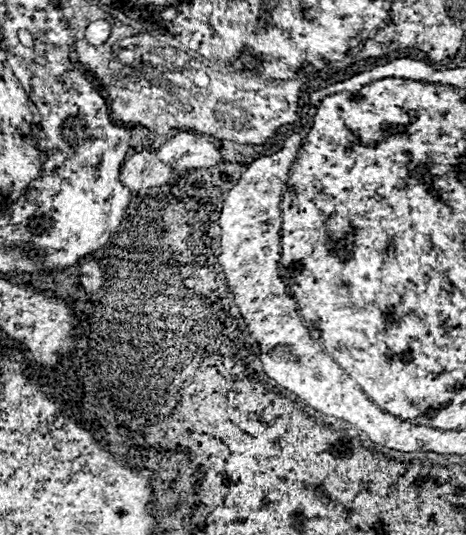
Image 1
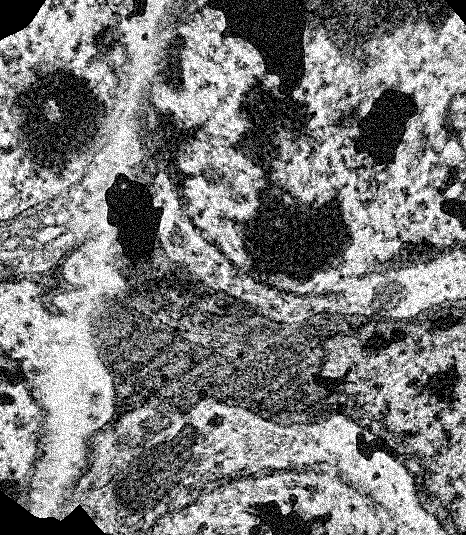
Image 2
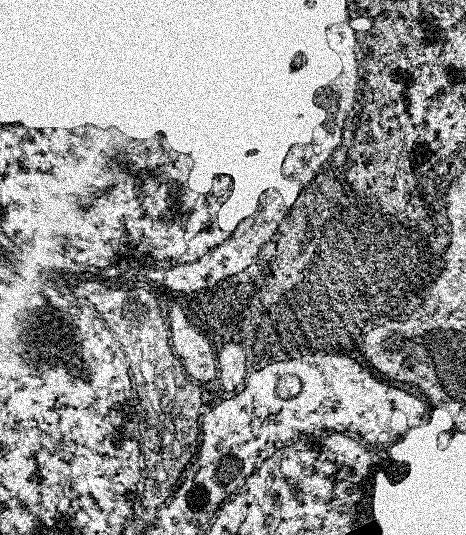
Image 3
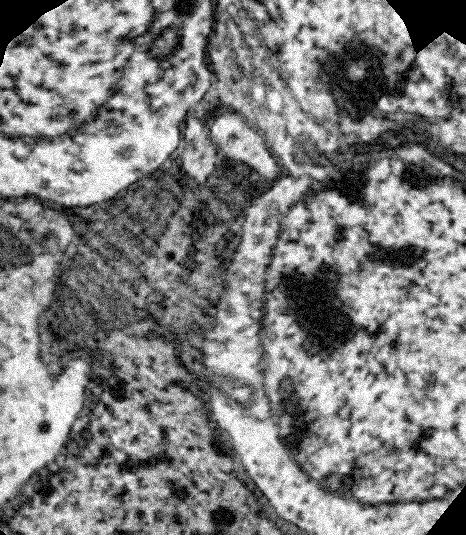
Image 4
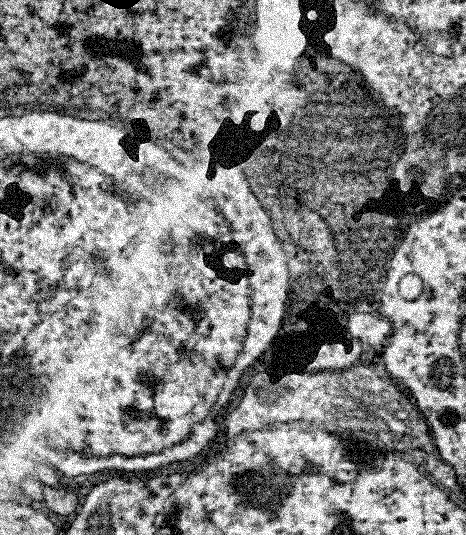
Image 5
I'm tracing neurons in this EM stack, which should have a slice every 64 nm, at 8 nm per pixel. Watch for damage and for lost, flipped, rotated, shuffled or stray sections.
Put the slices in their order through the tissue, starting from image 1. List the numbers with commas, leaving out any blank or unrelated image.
1, 5, 3, 4, 2

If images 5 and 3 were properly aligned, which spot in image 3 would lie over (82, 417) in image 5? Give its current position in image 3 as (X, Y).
(12, 173)

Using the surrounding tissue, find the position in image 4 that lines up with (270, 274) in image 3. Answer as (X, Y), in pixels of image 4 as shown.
(180, 249)

